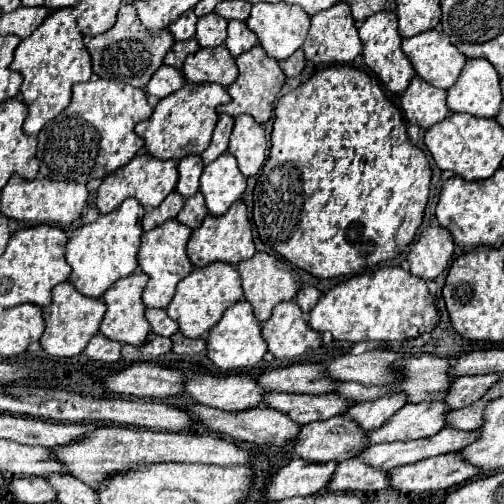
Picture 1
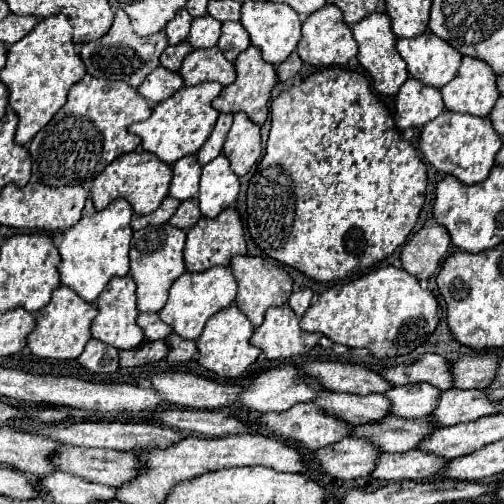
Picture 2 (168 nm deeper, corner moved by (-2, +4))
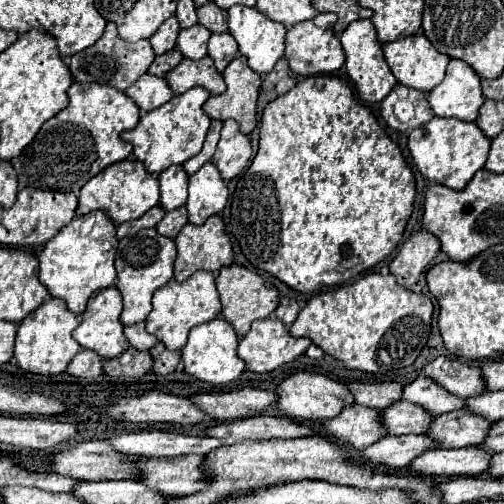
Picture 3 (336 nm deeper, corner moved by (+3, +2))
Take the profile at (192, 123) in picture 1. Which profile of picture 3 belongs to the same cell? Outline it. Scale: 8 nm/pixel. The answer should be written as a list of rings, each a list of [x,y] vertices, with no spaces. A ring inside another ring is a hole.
[[[192,88],[190,92],[184,92],[180,96],[174,96],[164,106],[144,114],[138,122],[138,126],[130,132],[122,132],[122,140],[130,142],[134,146],[132,154],[136,160],[140,160],[150,174],[160,174],[172,164],[184,164],[188,158],[196,156],[204,144],[210,118],[202,110],[202,104],[210,98],[210,94],[202,88]]]

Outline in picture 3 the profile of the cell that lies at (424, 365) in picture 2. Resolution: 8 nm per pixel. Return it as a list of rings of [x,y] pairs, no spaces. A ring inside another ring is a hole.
[[[436,358],[428,366],[424,366],[424,376],[436,380],[442,384],[448,392],[460,396],[460,398],[470,398],[474,394],[486,392],[486,382],[482,378],[480,368],[468,366],[460,360],[452,358]]]

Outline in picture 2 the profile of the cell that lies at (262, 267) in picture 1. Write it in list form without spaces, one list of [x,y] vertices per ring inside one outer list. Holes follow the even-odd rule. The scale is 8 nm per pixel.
[[[235,256],[231,260],[231,270],[233,276],[239,284],[239,292],[237,292],[237,306],[245,312],[245,316],[249,318],[249,322],[257,328],[263,318],[267,308],[271,306],[281,306],[287,304],[291,292],[293,292],[293,278],[289,276],[289,272],[279,266],[275,260],[271,258],[259,258],[259,256]]]

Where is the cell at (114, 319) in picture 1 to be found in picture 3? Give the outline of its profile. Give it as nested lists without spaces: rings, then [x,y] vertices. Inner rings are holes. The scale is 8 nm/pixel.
[[[114,286],[100,290],[90,298],[78,328],[72,332],[74,340],[88,350],[94,350],[104,360],[120,356],[130,344],[120,322],[122,298]]]

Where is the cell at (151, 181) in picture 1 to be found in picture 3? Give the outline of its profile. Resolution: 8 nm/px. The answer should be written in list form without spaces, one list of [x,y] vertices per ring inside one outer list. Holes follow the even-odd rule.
[[[122,160],[118,164],[108,166],[94,178],[90,178],[78,196],[78,214],[88,214],[92,210],[104,210],[110,218],[114,218],[114,224],[124,224],[130,220],[140,218],[144,212],[148,212],[152,206],[158,204],[160,198],[160,186],[156,176],[146,172],[144,164],[138,160]]]

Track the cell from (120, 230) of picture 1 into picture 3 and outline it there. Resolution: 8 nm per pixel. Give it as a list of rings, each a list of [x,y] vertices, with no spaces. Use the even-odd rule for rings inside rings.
[[[90,212],[86,216],[76,216],[68,222],[60,232],[44,244],[40,252],[40,282],[48,288],[52,298],[60,298],[66,302],[68,310],[74,314],[82,314],[86,310],[88,298],[114,284],[116,270],[114,270],[114,254],[118,248],[116,226],[114,222],[102,212]]]

